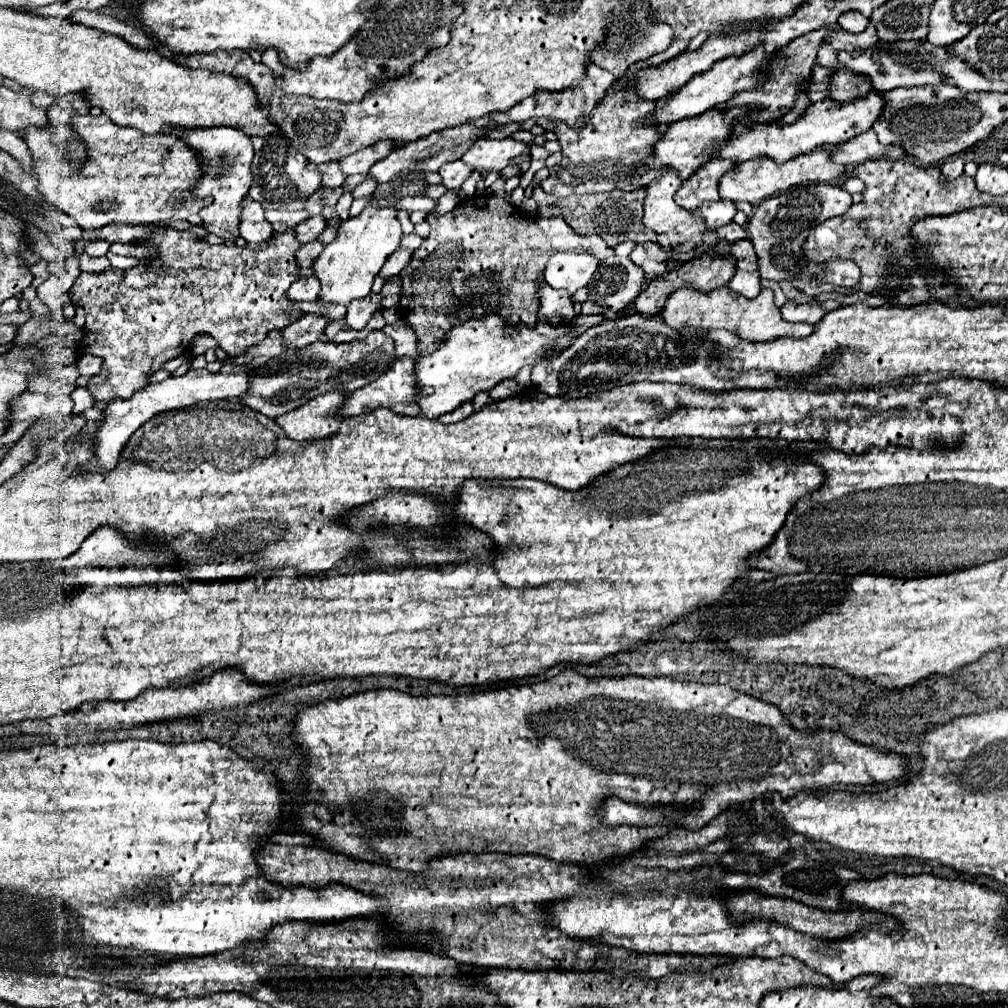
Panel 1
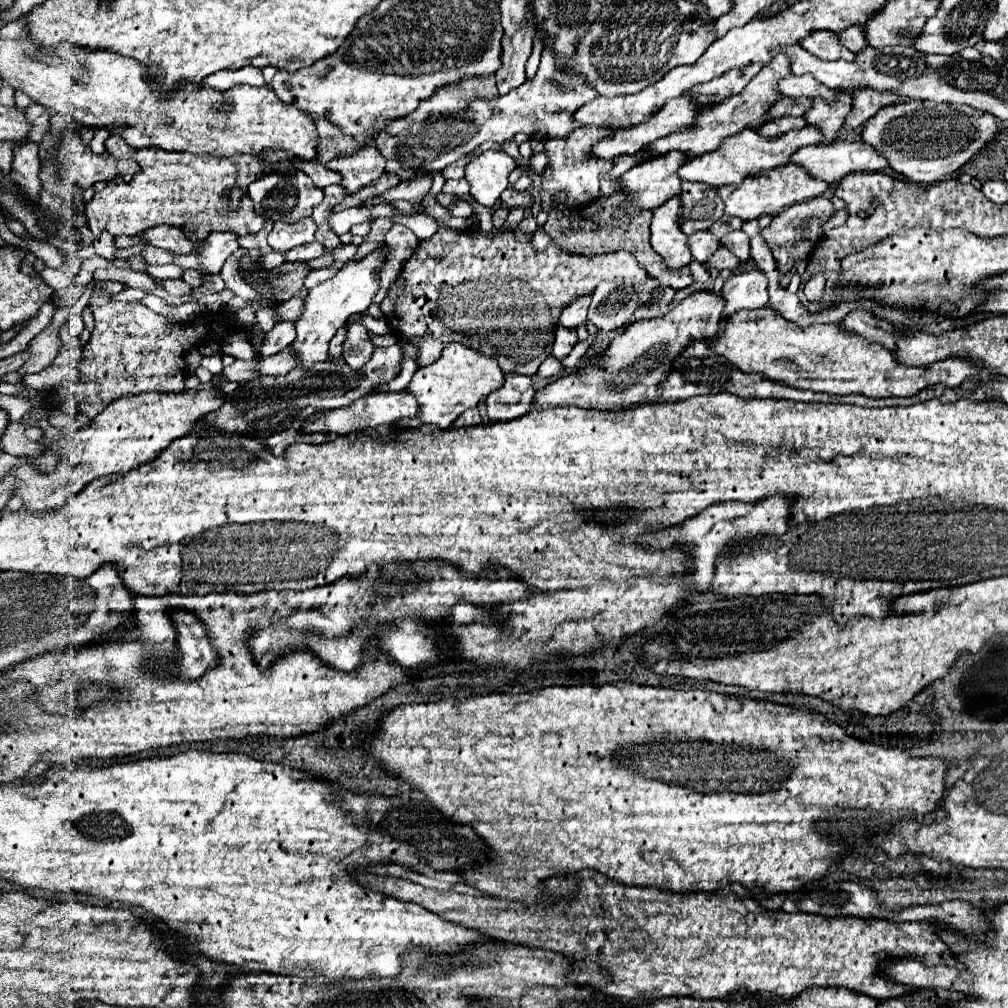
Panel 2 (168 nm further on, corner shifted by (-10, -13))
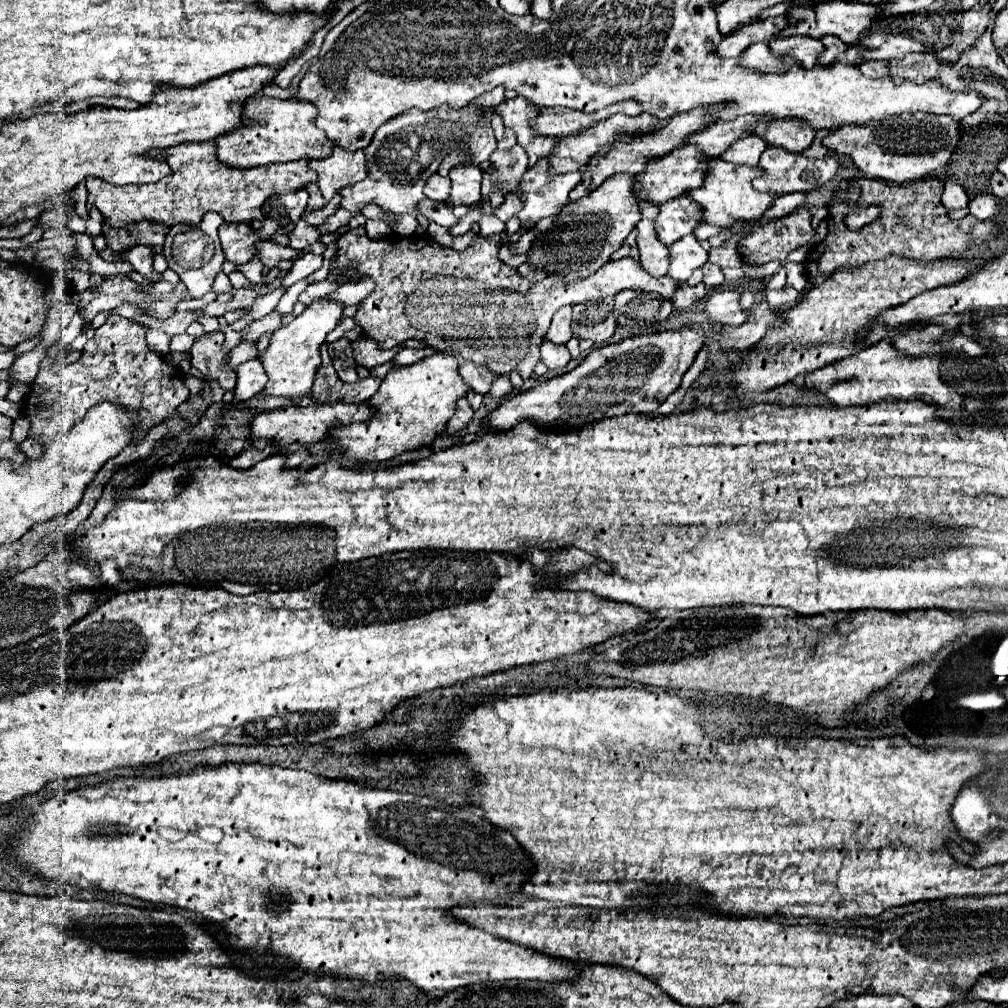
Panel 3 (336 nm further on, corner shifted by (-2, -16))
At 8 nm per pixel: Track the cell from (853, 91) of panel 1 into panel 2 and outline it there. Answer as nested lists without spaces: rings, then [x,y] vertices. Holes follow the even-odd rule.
[[[837,93],[831,101],[825,101],[823,97],[817,97],[813,101],[813,107],[803,115],[807,123],[817,125],[823,133],[823,143],[831,143],[837,135],[837,131],[843,127],[845,117],[849,115],[853,107],[853,95],[851,93]]]

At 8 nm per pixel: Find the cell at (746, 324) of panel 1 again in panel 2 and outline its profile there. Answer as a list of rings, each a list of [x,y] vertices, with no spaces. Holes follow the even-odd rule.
[[[771,307],[733,313],[727,317],[723,333],[705,339],[705,345],[713,353],[729,359],[743,373],[759,373],[773,383],[829,395],[863,393],[867,397],[911,397],[927,385],[943,383],[947,387],[957,387],[965,379],[979,379],[983,375],[979,365],[971,365],[957,357],[927,369],[901,367],[895,365],[891,351],[877,343],[869,343],[863,337],[845,335],[841,325],[811,325],[803,329],[783,319]]]

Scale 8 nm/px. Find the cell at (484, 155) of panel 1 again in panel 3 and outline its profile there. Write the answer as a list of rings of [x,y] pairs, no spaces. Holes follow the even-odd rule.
[[[461,164],[461,166],[451,168],[449,172],[451,192],[445,204],[447,206],[459,206],[459,202],[467,206],[479,204],[481,202],[481,178],[483,178],[483,170],[475,164]]]

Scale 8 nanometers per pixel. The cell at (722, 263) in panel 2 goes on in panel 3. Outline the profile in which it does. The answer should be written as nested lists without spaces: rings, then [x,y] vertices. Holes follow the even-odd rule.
[[[705,264],[703,268],[703,284],[705,286],[709,286],[709,288],[713,288],[713,286],[721,286],[723,282],[725,282],[725,278],[723,278],[723,274],[721,274],[721,268],[719,266],[715,266],[715,264]]]

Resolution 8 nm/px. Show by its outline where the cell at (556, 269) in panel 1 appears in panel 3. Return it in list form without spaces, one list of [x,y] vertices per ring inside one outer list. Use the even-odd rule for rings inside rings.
[[[563,306],[555,316],[545,334],[545,340],[553,344],[567,344],[571,338],[571,306]]]

